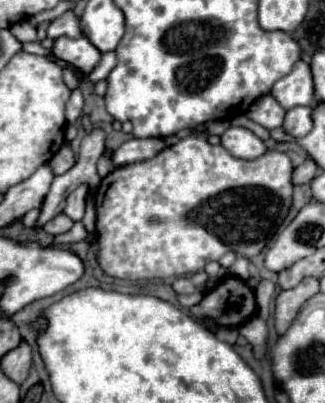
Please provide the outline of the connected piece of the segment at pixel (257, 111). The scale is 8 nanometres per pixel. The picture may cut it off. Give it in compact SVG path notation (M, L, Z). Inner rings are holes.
M267 94L263 98L259 98L247 112L247 118L261 124L267 130L275 130L283 126L283 118L285 118L285 110L279 106L279 102Z

